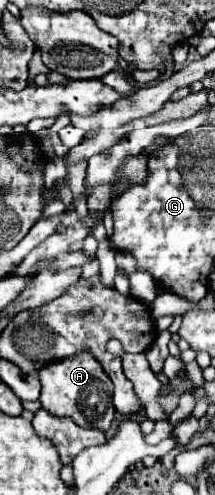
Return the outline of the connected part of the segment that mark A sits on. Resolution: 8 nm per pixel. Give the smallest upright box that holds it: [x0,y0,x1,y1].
[39,350,113,432]

